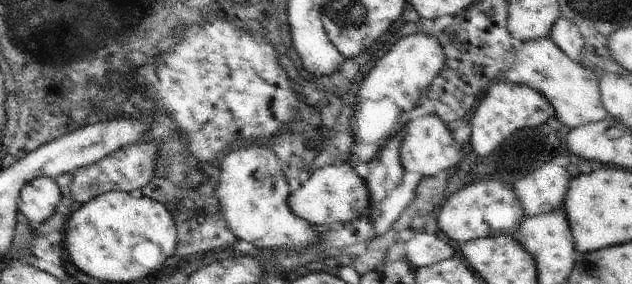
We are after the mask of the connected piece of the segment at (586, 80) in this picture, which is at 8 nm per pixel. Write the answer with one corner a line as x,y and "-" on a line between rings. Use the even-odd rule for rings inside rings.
549,36
546,39
528,40
521,50
513,52
503,71
503,82
517,86
531,86
541,92
553,108
555,120
567,130
603,120
608,112
600,98
599,78
594,71
573,61

